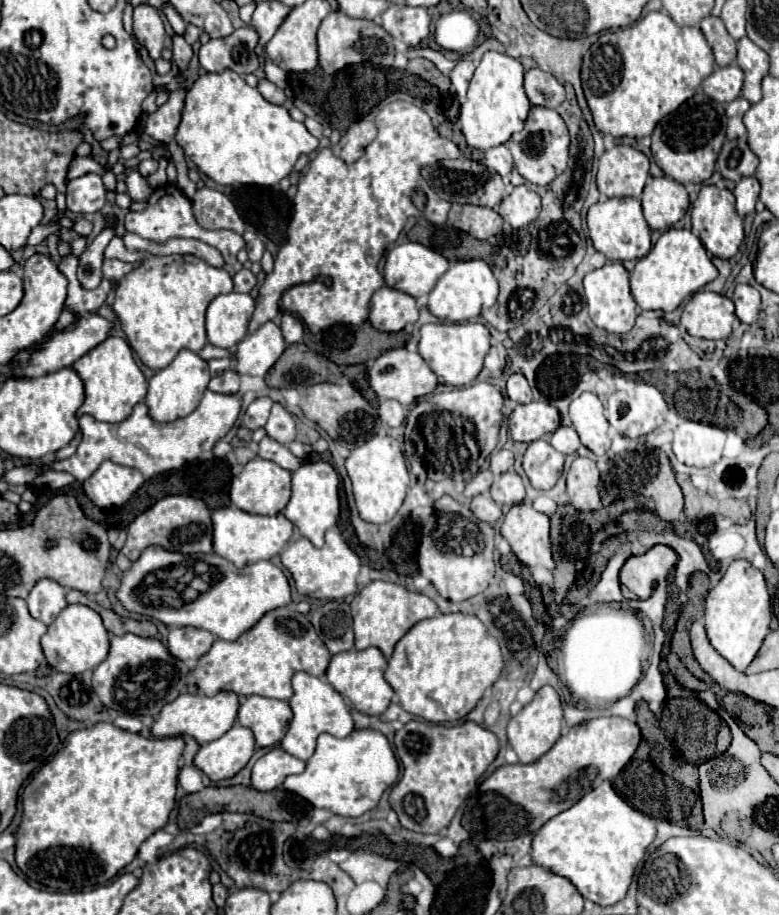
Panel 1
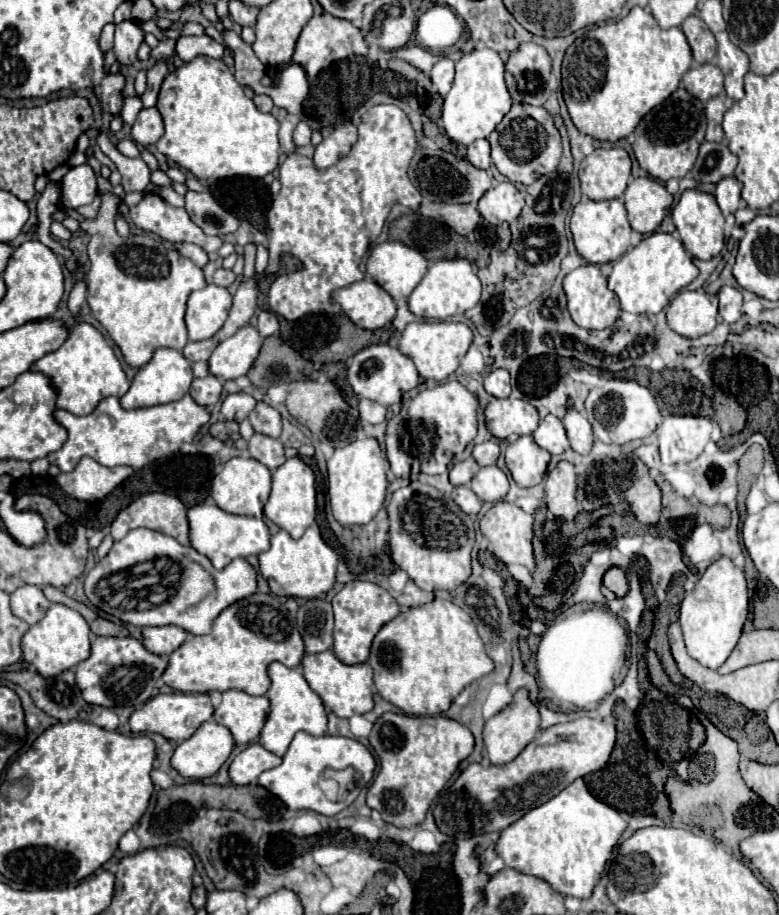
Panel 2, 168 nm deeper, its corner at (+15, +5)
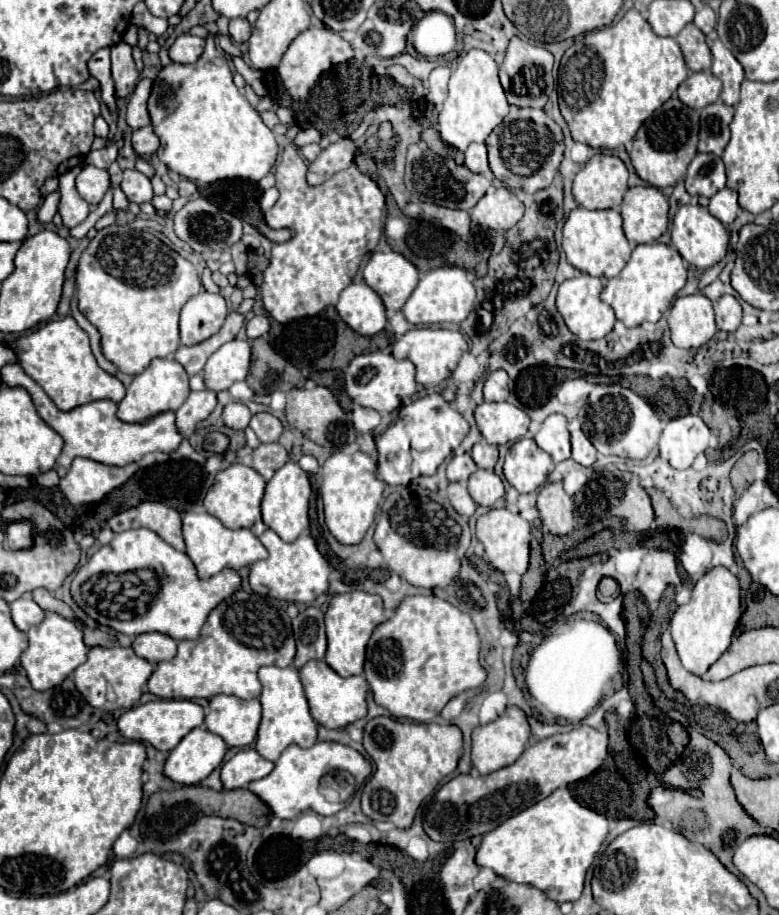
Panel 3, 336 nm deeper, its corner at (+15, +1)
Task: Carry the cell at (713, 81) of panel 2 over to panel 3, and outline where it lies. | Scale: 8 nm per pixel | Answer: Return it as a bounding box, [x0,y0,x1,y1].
[678,72,722,110]

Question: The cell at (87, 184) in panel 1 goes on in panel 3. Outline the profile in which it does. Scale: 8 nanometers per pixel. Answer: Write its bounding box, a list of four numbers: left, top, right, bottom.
[76,166,110,204]

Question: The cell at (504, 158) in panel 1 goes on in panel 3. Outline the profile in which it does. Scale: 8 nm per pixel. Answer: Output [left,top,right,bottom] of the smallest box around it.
[466,144,488,174]

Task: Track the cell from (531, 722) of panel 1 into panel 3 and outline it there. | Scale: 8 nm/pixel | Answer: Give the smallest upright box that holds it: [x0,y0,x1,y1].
[472,706,530,774]

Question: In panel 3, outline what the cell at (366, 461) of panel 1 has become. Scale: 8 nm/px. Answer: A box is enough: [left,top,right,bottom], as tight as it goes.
[322,450,386,544]

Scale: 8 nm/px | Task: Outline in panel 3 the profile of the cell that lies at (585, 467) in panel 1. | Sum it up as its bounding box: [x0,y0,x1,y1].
[538,482,574,536]

